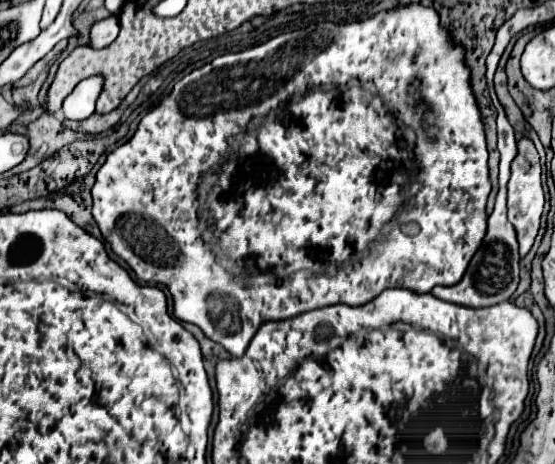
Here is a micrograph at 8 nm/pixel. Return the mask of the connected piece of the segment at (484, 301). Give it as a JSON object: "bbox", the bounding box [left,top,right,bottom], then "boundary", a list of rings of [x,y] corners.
{"bbox":[431,103,519,307],"boundary":[[[499,103],[497,107],[497,135],[499,135],[499,153],[501,153],[501,163],[499,163],[499,193],[497,201],[493,207],[493,213],[489,215],[489,227],[487,235],[483,239],[483,245],[479,251],[473,255],[473,261],[469,263],[469,269],[465,271],[465,277],[451,287],[433,287],[431,293],[447,303],[463,305],[463,307],[491,307],[501,301],[507,301],[519,283],[519,249],[517,249],[517,239],[515,239],[515,229],[507,219],[507,181],[509,181],[509,163],[517,155],[517,143],[513,135],[513,127],[507,121],[507,115]]]}

